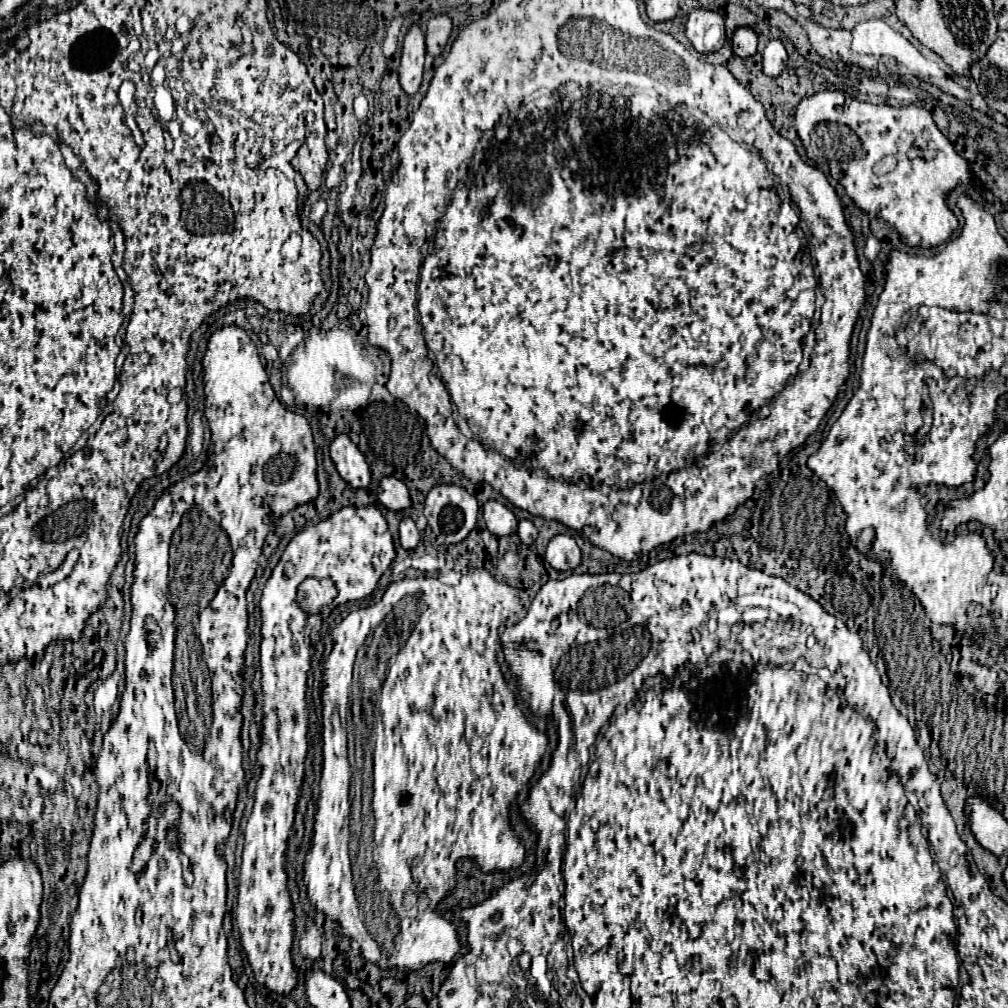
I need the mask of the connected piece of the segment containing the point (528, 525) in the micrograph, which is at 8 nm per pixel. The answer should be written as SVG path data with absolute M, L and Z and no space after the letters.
M525 519L525 521L519 521L517 535L519 535L521 543L525 543L525 545L531 545L531 543L537 539L537 529L535 529L533 521L529 521L529 519Z

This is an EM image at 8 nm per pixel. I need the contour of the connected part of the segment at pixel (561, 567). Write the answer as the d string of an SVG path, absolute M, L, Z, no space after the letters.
M555 535L545 553L547 563L557 571L571 571L581 563L581 549L569 535Z

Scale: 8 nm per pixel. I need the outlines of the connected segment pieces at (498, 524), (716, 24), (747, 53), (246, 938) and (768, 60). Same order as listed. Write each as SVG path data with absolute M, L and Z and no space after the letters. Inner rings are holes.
M489 501L483 505L483 519L487 523L487 529L497 537L507 537L517 529L517 519L513 511L499 501Z
M709 9L693 11L685 27L687 27L687 39L699 53L717 51L725 43L723 17L715 11L709 11Z
M741 27L733 35L733 53L739 57L751 57L757 51L757 33L751 27Z
M343 507L339 509L337 513L333 513L331 517L327 517L325 521L313 525L313 527L307 527L303 529L301 533L297 533L291 543L287 545L287 549L283 551L277 567L273 569L273 575L271 579L265 583L265 589L263 589L263 597L261 597L261 619L263 619L263 627L261 627L261 635L263 635L263 641L261 641L261 687L263 687L263 747L259 751L259 765L261 765L261 777L257 781L257 789L255 789L255 807L253 807L253 813L247 821L247 829L245 829L245 849L243 849L243 863L241 863L241 875L239 875L239 905L237 905L237 925L239 925L239 931L241 931L241 945L249 957L249 963L253 967L253 975L255 979L265 985L269 991L273 993L291 993L299 981L299 971L295 969L293 965L293 957L291 957L291 945L293 945L293 933L295 933L295 913L293 913L293 901L291 901L291 893L289 893L289 887L287 887L287 873L285 873L285 851L287 851L287 843L289 839L293 837L293 821L295 821L295 811L297 811L297 803L299 803L299 797L301 797L301 785L305 781L305 755L307 755L307 729L309 729L309 709L307 709L307 673L311 669L311 659L313 659L313 653L311 653L311 631L317 627L317 635L319 635L319 629L323 625L323 617L311 617L307 615L305 611L299 609L297 605L297 587L299 583L305 579L305 577L317 577L317 579L333 579L337 585L339 585L339 595L337 599L333 601L333 607L337 605L343 605L347 601L357 601L357 599L363 599L367 595L373 593L373 589L377 587L377 581L379 577L385 573L385 569L393 563L395 559L395 545L393 545L393 537L387 529L387 521L385 517L381 515L381 511L377 507ZM271 613L277 613L277 617L273 619L275 625L271 627Z
M771 39L763 51L763 71L769 77L781 75L781 71L787 65L787 51L779 39Z

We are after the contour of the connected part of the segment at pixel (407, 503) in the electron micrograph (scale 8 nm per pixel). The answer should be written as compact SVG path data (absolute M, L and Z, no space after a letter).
M383 477L381 479L379 501L391 511L401 511L401 509L411 507L411 497L409 497L407 485L395 477Z

